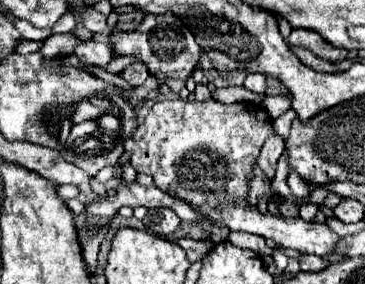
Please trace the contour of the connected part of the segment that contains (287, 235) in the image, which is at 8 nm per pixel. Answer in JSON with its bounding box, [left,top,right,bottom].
[123,98,345,262]

